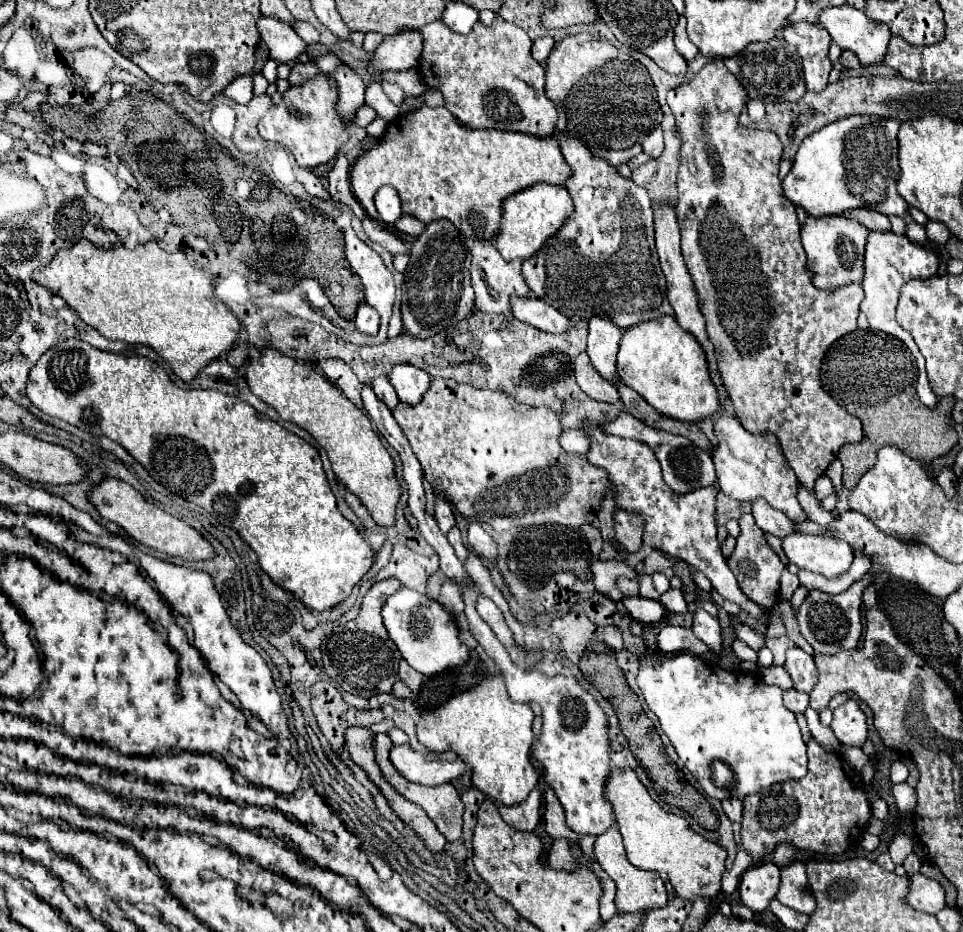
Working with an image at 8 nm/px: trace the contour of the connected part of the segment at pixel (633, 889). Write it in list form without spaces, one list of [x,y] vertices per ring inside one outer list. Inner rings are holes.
[[[616,824],[596,836],[594,840],[594,856],[598,860],[598,864],[608,872],[608,876],[616,882],[616,908],[620,912],[626,912],[626,914],[632,914],[632,912],[648,912],[648,910],[656,910],[656,908],[664,908],[664,904],[668,902],[668,896],[666,896],[666,888],[664,888],[664,880],[660,876],[656,876],[654,872],[650,870],[640,870],[640,868],[634,868],[628,858],[626,858],[626,852],[624,852],[624,846],[622,846],[622,836],[616,828]]]

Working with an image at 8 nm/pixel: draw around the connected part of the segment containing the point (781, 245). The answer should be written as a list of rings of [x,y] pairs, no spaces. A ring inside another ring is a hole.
[[[714,58],[688,84],[682,84],[682,86],[668,92],[668,104],[672,108],[672,114],[676,116],[676,128],[678,128],[680,140],[682,140],[682,152],[680,152],[682,160],[680,160],[680,170],[678,170],[678,194],[680,194],[678,224],[680,224],[680,232],[682,232],[682,256],[686,260],[686,266],[688,266],[690,276],[694,280],[694,286],[698,290],[698,302],[700,302],[700,310],[706,318],[706,330],[708,330],[708,336],[710,336],[712,344],[716,346],[718,368],[720,368],[726,392],[732,400],[732,406],[736,410],[736,416],[738,416],[740,424],[752,434],[768,434],[768,432],[774,434],[780,442],[780,448],[782,448],[788,464],[796,472],[798,482],[806,490],[812,492],[816,480],[832,464],[838,450],[848,442],[852,442],[852,444],[860,442],[862,436],[864,436],[862,422],[858,418],[850,416],[848,412],[844,412],[844,408],[840,408],[832,400],[832,396],[828,396],[828,392],[824,392],[822,382],[820,382],[820,366],[822,366],[822,360],[826,356],[826,348],[830,348],[838,338],[842,338],[842,336],[850,334],[852,330],[856,330],[858,306],[864,300],[864,290],[862,290],[860,284],[848,284],[848,286],[836,288],[832,292],[818,290],[818,288],[812,286],[812,276],[808,276],[808,268],[806,268],[806,252],[800,244],[800,224],[798,224],[796,208],[790,200],[784,200],[782,182],[778,178],[778,162],[782,158],[782,144],[780,144],[778,136],[772,134],[772,132],[752,130],[752,128],[744,128],[744,126],[738,124],[738,114],[748,104],[748,100],[750,98],[748,98],[746,90],[740,86],[736,76],[732,72],[728,72],[722,58]]]

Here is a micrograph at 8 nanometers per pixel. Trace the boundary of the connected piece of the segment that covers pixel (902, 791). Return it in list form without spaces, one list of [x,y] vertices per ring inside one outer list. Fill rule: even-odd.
[[[906,782],[892,784],[892,794],[896,798],[896,806],[900,812],[912,812],[916,806],[916,792]]]

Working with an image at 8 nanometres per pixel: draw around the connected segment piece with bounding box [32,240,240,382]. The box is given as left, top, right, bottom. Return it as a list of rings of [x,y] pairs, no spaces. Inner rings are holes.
[[[86,240],[76,242],[72,248],[58,250],[50,264],[42,270],[32,274],[32,280],[40,286],[48,288],[52,294],[58,294],[66,300],[70,308],[92,328],[96,328],[108,340],[122,340],[122,342],[138,342],[156,350],[172,368],[172,372],[182,378],[184,382],[192,382],[192,378],[214,358],[232,350],[240,322],[238,318],[216,298],[212,276],[198,268],[188,256],[178,250],[174,244],[170,248],[162,248],[158,242],[146,242],[132,248],[132,260],[144,262],[130,262],[130,248],[120,246],[120,254],[116,258],[116,248],[98,248]]]

